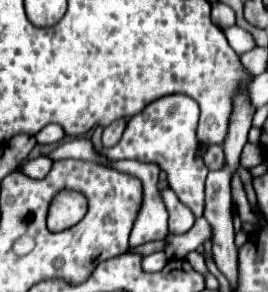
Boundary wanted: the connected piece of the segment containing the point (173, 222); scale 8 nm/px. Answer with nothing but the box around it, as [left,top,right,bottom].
[159,185,195,233]

